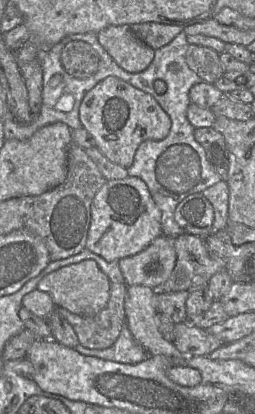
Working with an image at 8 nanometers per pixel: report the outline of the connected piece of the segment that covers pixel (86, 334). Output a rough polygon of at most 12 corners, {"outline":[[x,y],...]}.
{"outline":[[111,282],[108,302],[95,316],[63,307],[81,345],[102,350],[125,324],[127,287]]}

